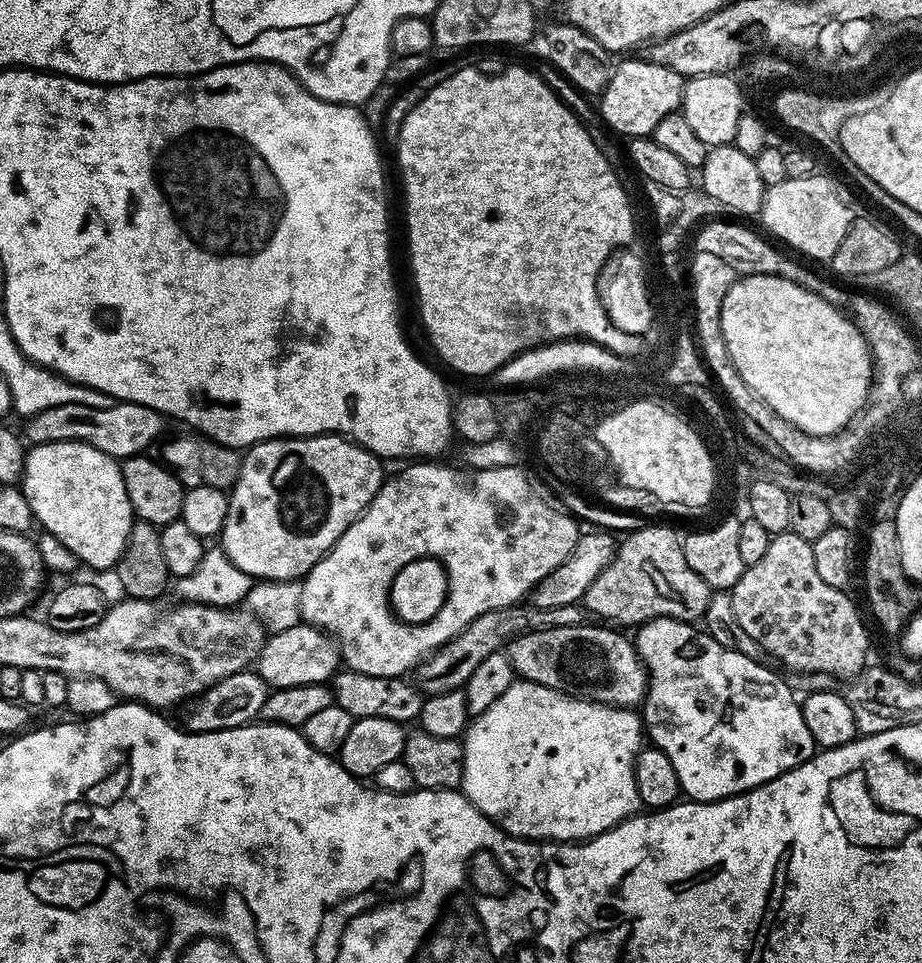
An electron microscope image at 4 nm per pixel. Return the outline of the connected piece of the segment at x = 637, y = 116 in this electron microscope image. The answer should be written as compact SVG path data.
M647 58L624 60L612 70L612 77L599 93L600 116L623 138L651 137L652 131L684 102L685 77Z

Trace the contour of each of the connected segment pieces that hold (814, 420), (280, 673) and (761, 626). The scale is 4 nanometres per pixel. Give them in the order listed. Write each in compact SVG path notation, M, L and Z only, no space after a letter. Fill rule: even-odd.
M759 274L737 278L722 302L722 338L726 338L726 350L742 382L746 382L770 410L782 414L786 422L798 426L798 430L806 434L832 436L841 432L869 403L874 359L866 338L840 309L830 306L830 302L823 300L815 290L803 288L795 279Z
M301 622L298 626L290 626L290 630L273 632L260 647L258 671L266 681L269 689L289 688L290 686L306 686L307 684L322 684L331 681L341 667L340 649L337 641L326 632L321 632L313 624Z
M780 532L772 538L769 548L766 549L766 555L758 562L747 565L742 574L742 578L738 578L738 582L730 589L732 593L732 601L734 602L734 618L738 618L738 623L742 625L742 630L746 630L746 634L750 634L750 638L754 638L754 642L760 644L765 654L769 657L773 656L776 660L781 660L785 664L789 673L809 672L825 673L834 675L840 682L846 682L851 676L859 677L864 672L868 659L868 632L864 629L864 620L860 617L860 612L856 609L856 604L847 595L849 594L843 588L835 588L830 586L818 575L818 570L814 567L814 550L812 549L812 541L806 538L798 538L798 534L793 532Z

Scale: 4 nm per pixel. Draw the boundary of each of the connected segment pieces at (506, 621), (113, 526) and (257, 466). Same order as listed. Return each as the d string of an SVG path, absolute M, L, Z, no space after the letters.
M511 604L509 608L490 610L478 618L474 618L474 622L470 622L470 626L466 630L462 630L453 640L446 642L438 651L432 653L423 664L419 665L418 673L420 672L421 680L419 683L422 685L423 691L430 696L463 689L470 674L474 674L475 668L486 658L490 658L490 654L501 651L516 636L534 630L557 628L564 625L580 625L587 623L589 618L588 609L580 604L567 604L554 608L534 608Z
M73 440L34 444L27 449L22 487L26 502L30 502L30 510L34 510L36 515L36 524L54 538L58 538L58 542L62 542L66 550L73 552L81 565L115 569L124 553L124 547L128 544L134 513L130 498L126 494L126 482L122 478L120 465L121 461L115 460L110 454L102 454L102 450L94 450L94 446L86 446Z
M335 434L264 440L260 444L254 444L243 453L240 461L240 473L234 482L234 486L228 492L228 513L226 514L224 529L220 531L218 537L219 547L223 548L225 554L230 558L230 562L234 562L234 566L238 566L238 570L246 570L246 574L250 574L253 581L300 580L308 575L308 571L332 549L334 542L338 542L338 538L342 538L342 534L346 534L348 527L368 509L370 502L376 497L386 479L386 471L384 472L383 466L385 467L381 457L349 440L348 437Z

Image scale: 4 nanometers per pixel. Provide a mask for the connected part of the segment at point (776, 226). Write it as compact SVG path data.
M820 175L787 179L771 185L764 194L762 217L764 216L765 226L773 232L771 235L777 241L785 240L789 249L797 248L816 260L828 262L838 246L842 246L842 238L846 238L846 230L853 222L854 212L844 205L835 186Z

